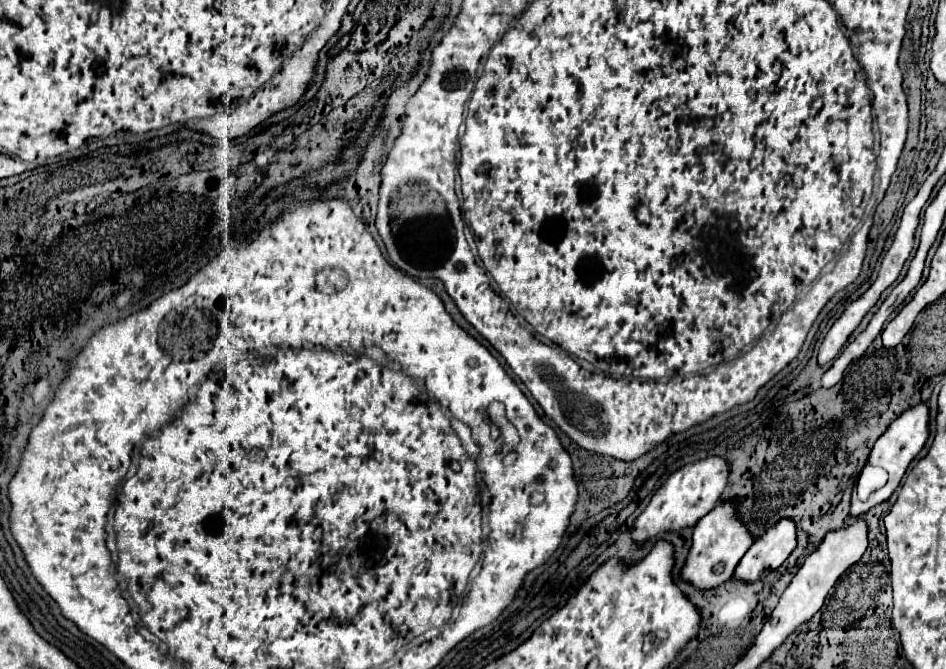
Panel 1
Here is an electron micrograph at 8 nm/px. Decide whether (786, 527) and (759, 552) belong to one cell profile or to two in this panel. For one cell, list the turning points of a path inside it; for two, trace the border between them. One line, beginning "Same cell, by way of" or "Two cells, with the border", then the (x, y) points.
Same cell, by way of (772, 542)

